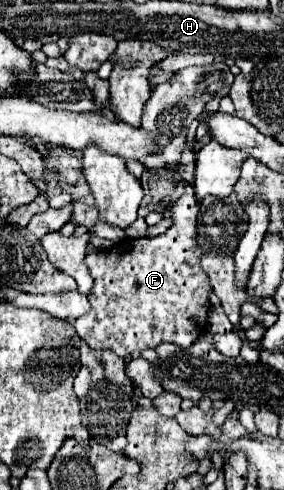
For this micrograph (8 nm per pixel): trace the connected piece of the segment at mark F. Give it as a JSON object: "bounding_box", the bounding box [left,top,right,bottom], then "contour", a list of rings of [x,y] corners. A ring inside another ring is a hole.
{"bounding_box":[75,184,209,358],"contour":[[[185,184],[183,196],[171,204],[171,216],[175,224],[161,236],[155,238],[139,238],[139,240],[123,240],[113,248],[101,252],[91,250],[85,256],[85,266],[89,268],[95,284],[89,294],[91,310],[75,320],[79,336],[87,342],[91,350],[111,350],[119,358],[129,356],[135,350],[155,348],[161,342],[171,342],[181,348],[191,346],[205,330],[207,312],[209,312],[209,278],[199,266],[199,258],[203,254],[197,244],[197,214],[199,202],[195,198],[193,186]]]}

